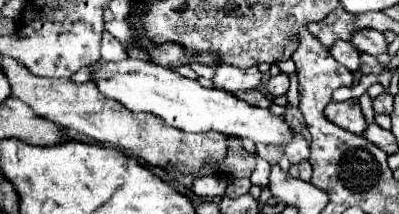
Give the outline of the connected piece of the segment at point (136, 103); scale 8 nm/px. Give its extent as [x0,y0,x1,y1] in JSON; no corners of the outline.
[89,58,291,144]

